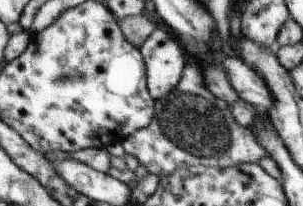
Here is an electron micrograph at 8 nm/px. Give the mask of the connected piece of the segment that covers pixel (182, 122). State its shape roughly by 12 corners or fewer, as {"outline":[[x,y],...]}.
{"outline":[[190,56],[126,154],[160,179],[267,156]]}

